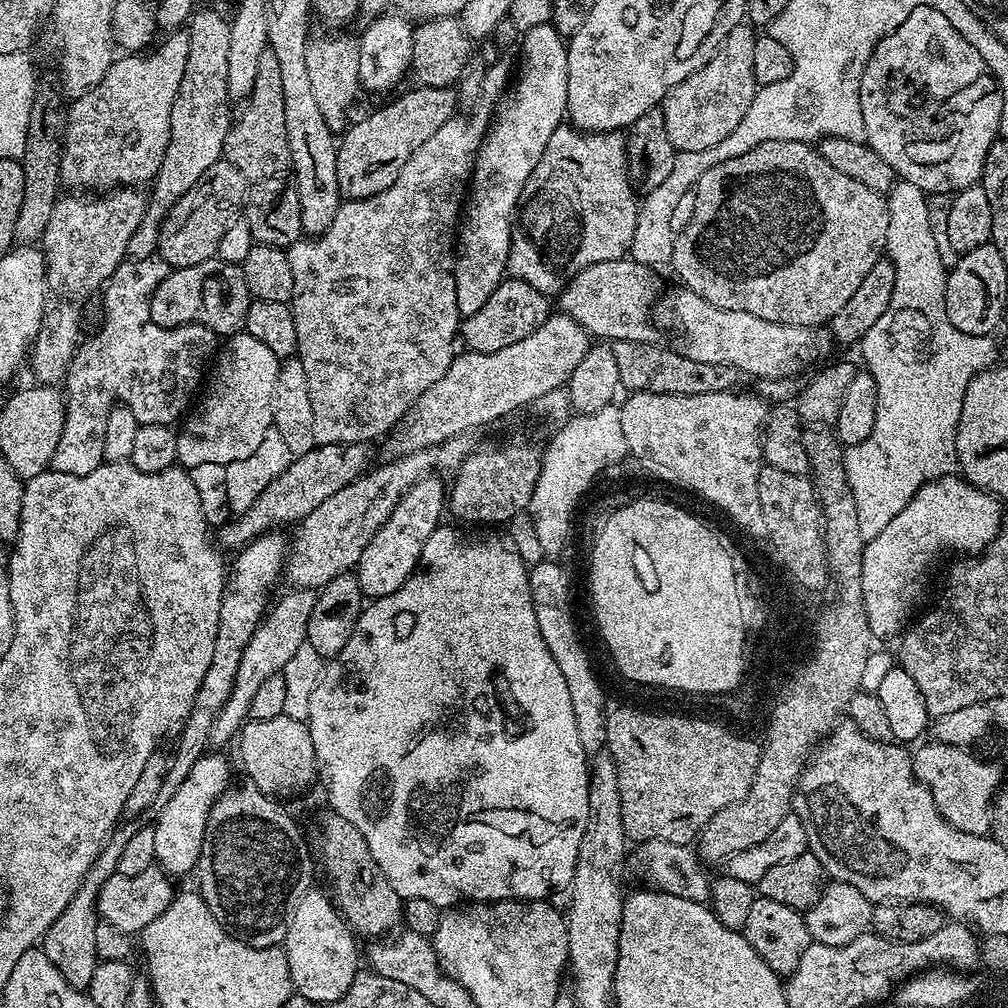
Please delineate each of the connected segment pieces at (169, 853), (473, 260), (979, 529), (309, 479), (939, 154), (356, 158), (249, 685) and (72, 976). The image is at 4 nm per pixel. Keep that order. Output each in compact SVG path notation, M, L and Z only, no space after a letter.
M212 750L202 758L198 758L198 762L194 762L194 770L190 770L190 774L186 774L186 782L182 782L182 786L178 786L176 793L170 797L170 802L166 802L166 806L162 806L155 813L157 816L154 821L154 854L159 867L173 878L184 876L187 872L189 875L195 869L198 858L202 854L202 842L206 834L210 810L214 806L214 802L233 783L232 768L228 765L227 758L219 756L216 752L219 751Z
M554 24L534 26L521 35L517 76L497 101L475 166L458 230L455 290L461 317L474 314L505 277L513 216L522 190L545 152L551 134L567 115L570 52Z
M956 474L939 476L937 480L923 484L916 491L914 498L906 502L902 514L898 514L898 518L894 518L894 522L890 522L890 526L886 526L882 534L878 534L878 538L867 541L864 545L860 581L866 618L873 637L896 638L905 631L906 625L913 619L912 611L919 606L920 599L928 588L928 575L931 574L932 568L938 567L947 556L972 558L987 548L988 543L996 537L1000 529L1002 519L1000 508L1002 508L1001 501L996 497L981 488L976 488Z
M317 444L305 454L292 459L290 466L262 494L258 496L258 502L250 506L250 510L239 513L235 518L228 518L218 532L218 540L225 549L239 550L258 539L263 532L283 529L283 524L295 526L310 514L310 510L318 510L326 498L338 494L342 486L350 486L358 477L369 471L372 456L368 453L368 444Z
M919 8L902 22L902 26L895 28L890 34L886 34L876 44L876 48L870 54L866 62L866 70L862 70L862 82L860 83L860 105L862 106L862 122L864 123L864 140L883 161L888 162L897 177L901 181L918 186L925 194L955 194L977 183L984 169L986 154L990 146L1000 136L1000 119L1002 118L1002 94L996 87L996 80L992 77L992 71L982 62L982 54L950 26L950 18L933 8Z
M412 86L405 96L400 96L397 100L392 100L389 104L384 104L380 112L372 112L369 116L364 116L360 121L353 123L339 137L336 153L338 154L338 186L341 197L349 200L358 200L362 196L373 196L390 186L402 174L402 166L412 157L414 150L422 146L438 131L438 126L442 126L450 117L458 112L458 92L455 87L451 88L425 88L423 86Z
M310 588L288 590L280 601L271 605L270 611L260 621L254 638L250 638L250 646L246 646L246 654L242 654L242 663L238 666L238 674L234 678L234 690L230 698L222 706L218 718L214 718L214 730L210 730L209 745L220 746L228 739L235 737L249 719L250 701L254 694L266 682L266 678L281 675L290 658L297 653L298 648L306 643L310 614L314 610L317 593Z
M121 822L116 825L112 835L104 844L104 849L98 854L94 866L90 866L82 886L78 886L74 898L70 898L70 906L62 910L60 917L52 923L50 930L44 935L42 951L46 954L46 958L50 958L50 962L54 962L54 966L58 966L58 974L62 974L62 978L66 978L70 986L81 990L87 990L90 986L90 978L94 975L98 963L94 946L94 930L98 923L96 899L100 897L106 878L116 875L118 857L122 854L122 849L126 847L126 842L130 842L130 834L134 834L136 830L135 823Z

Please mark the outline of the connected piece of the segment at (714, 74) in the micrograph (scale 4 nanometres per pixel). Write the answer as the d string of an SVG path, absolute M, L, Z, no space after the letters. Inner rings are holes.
M745 22L726 34L720 51L708 59L706 66L694 70L690 78L678 82L664 95L662 107L666 118L666 135L677 152L701 152L718 146L750 110L758 87L754 78L754 42L757 33Z

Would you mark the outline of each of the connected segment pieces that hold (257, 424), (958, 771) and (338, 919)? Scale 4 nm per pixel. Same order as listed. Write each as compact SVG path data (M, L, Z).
M245 331L235 332L219 345L202 388L204 401L200 408L193 407L187 413L184 429L176 433L176 459L185 469L193 470L203 464L223 466L250 458L258 450L262 438L273 427L274 382L278 382L281 363L274 350Z
M939 742L921 743L920 756L912 756L912 769L922 783L930 790L938 810L959 832L981 834L988 823L988 813L992 799L1002 783L1000 768L996 764L987 764L976 756L971 756L969 749L954 744Z
M309 890L288 919L282 951L288 963L295 995L326 1006L342 998L354 982L358 971L357 937L348 927L347 920L338 913L337 905L327 895L324 897L316 891Z

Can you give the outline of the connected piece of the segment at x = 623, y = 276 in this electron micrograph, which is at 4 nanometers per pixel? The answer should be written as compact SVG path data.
M631 258L598 262L588 266L578 273L569 284L558 293L560 300L559 311L563 315L574 318L580 326L585 328L589 337L599 338L604 342L617 340L651 341L652 336L652 303L656 300L656 276L647 264L637 264Z

